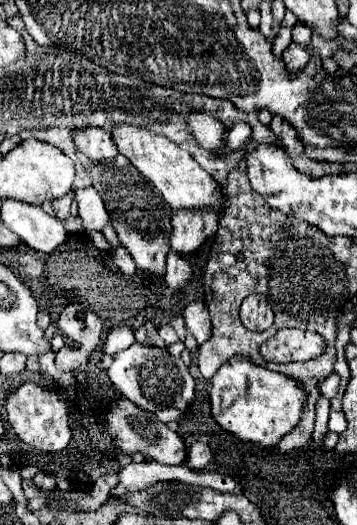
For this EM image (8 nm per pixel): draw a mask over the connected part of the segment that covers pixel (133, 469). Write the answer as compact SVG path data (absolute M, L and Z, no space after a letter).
M129 462L119 470L119 486L113 490L113 494L125 494L125 492L137 492L145 490L157 482L177 480L191 486L205 486L219 492L231 492L241 494L239 484L225 474L217 472L197 472L183 464L179 466L165 466L159 462Z

